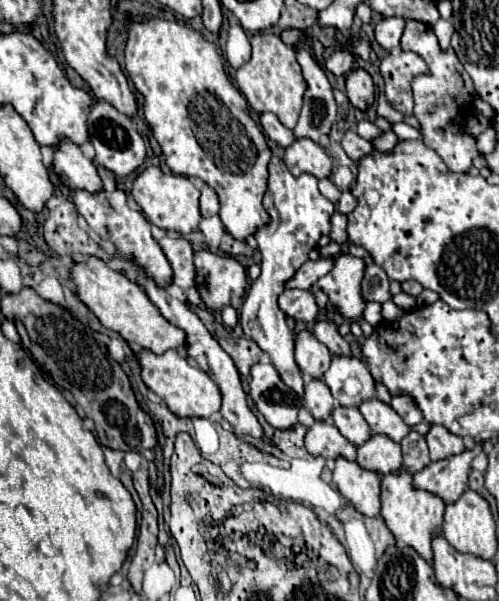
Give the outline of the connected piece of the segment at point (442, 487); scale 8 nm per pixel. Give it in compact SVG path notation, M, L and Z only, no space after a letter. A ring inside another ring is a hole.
M475 445L475 449L465 451L457 457L449 457L449 461L427 465L423 471L413 475L413 487L437 495L439 499L443 499L445 505L459 501L459 497L467 489L471 461L479 453L479 449L481 447Z

